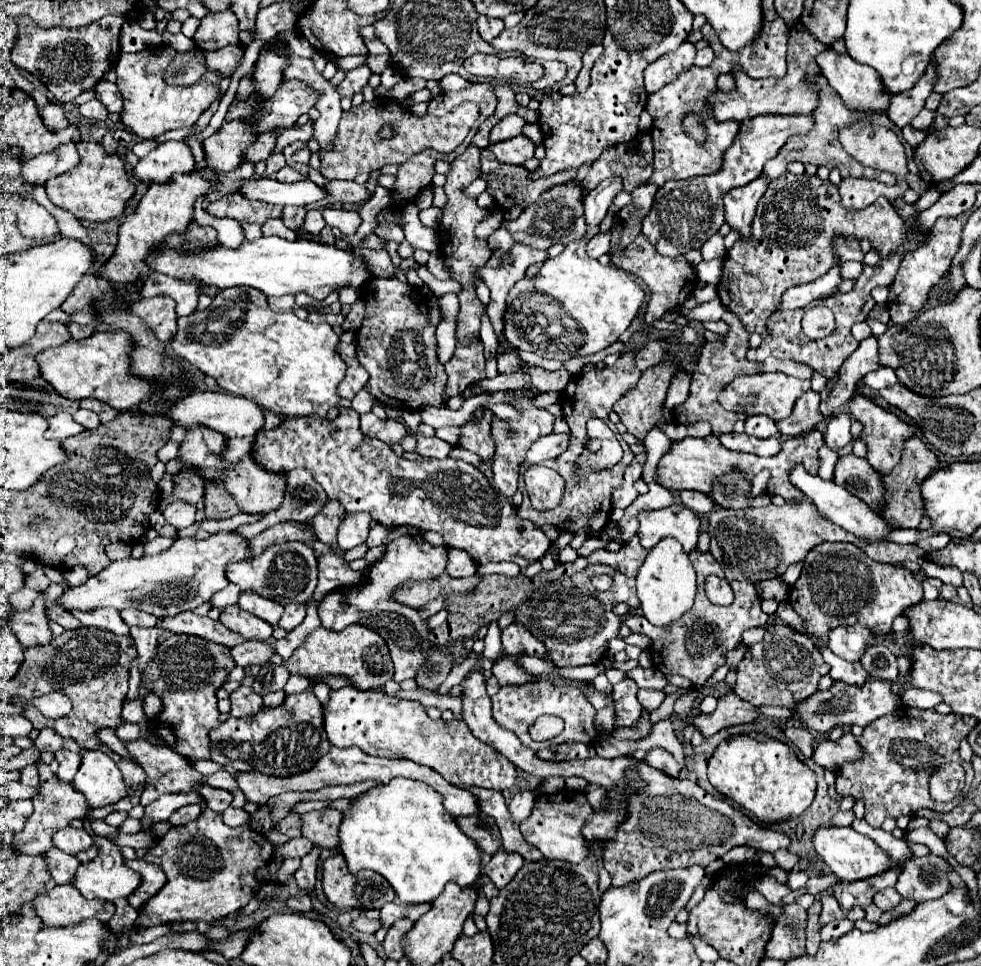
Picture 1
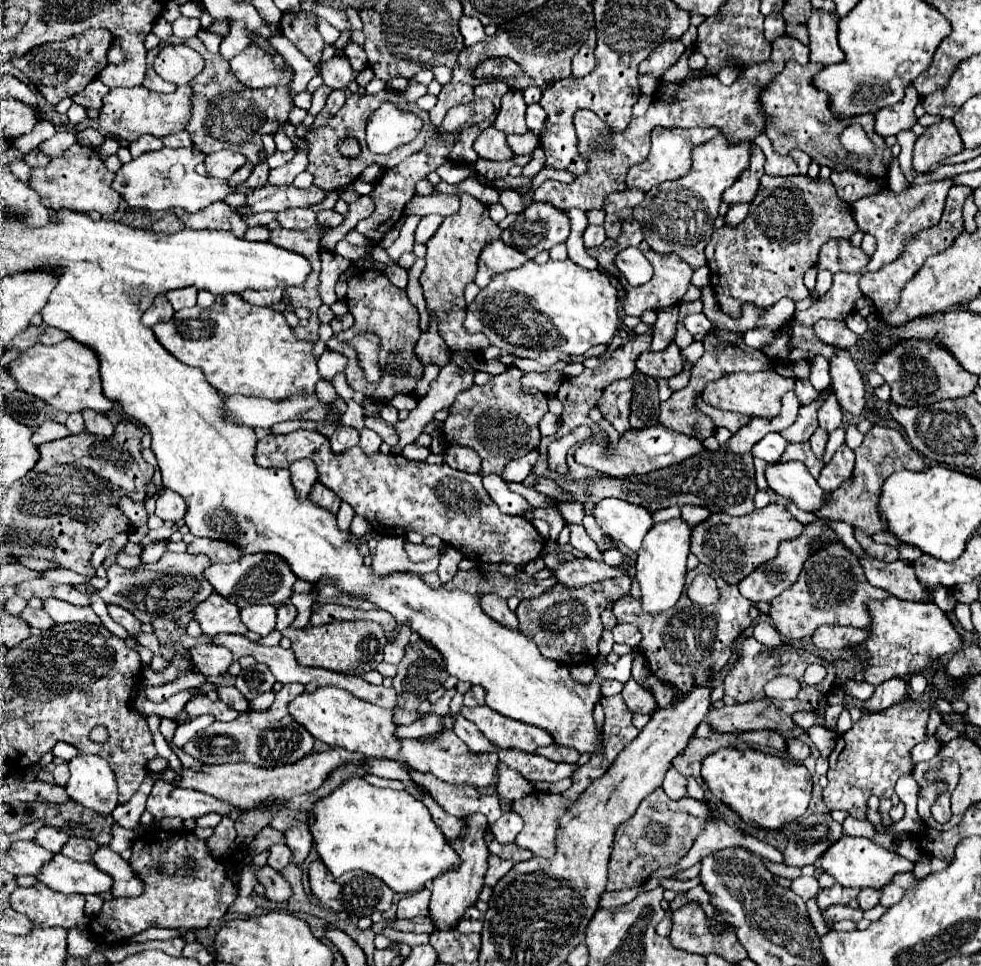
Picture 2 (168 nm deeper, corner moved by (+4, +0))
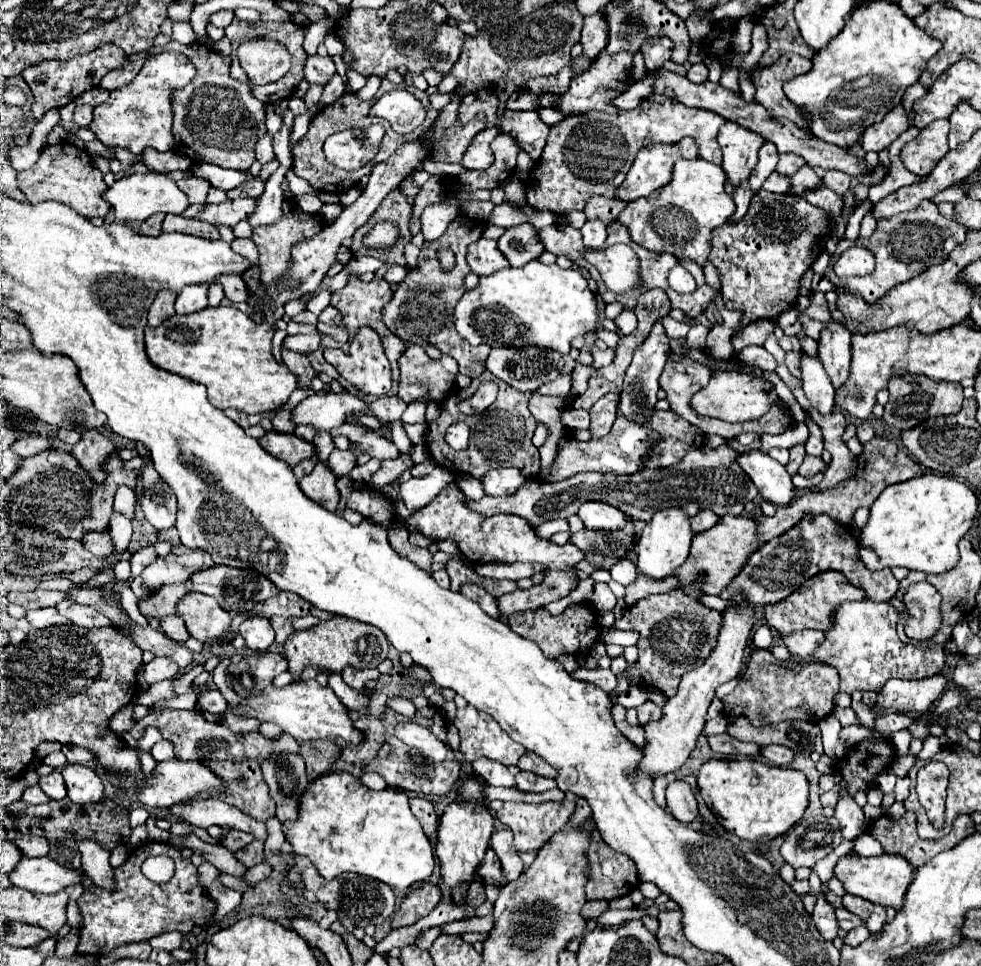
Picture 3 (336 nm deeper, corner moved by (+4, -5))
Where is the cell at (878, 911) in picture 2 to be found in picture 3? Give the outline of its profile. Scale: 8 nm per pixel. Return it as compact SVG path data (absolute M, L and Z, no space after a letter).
M864 924L862 926L858 926L858 928L854 928L854 930L850 930L848 932L848 936L842 940L844 942L844 946L858 946L858 944L862 944L866 938L868 938L868 930L864 930Z

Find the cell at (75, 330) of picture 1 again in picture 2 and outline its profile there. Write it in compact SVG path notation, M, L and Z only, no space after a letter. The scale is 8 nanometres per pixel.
M46 329L44 331L44 335L40 337L40 343L60 343L60 341L64 341L64 339L68 339L70 335L66 333L66 331L60 331L60 329Z

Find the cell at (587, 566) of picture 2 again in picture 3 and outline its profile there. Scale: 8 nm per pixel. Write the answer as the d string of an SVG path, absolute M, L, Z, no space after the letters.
M574 568L568 574L548 574L546 572L542 584L532 586L528 590L514 590L510 594L496 598L498 610L500 610L500 620L504 620L516 612L542 608L554 600L568 596L576 588L576 580L578 580L578 576L576 576Z

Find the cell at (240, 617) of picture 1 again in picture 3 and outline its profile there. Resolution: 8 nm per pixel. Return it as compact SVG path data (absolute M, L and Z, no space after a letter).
M200 592L184 594L176 604L176 614L184 620L186 630L200 642L214 642L230 626L230 616L224 612L216 598Z

